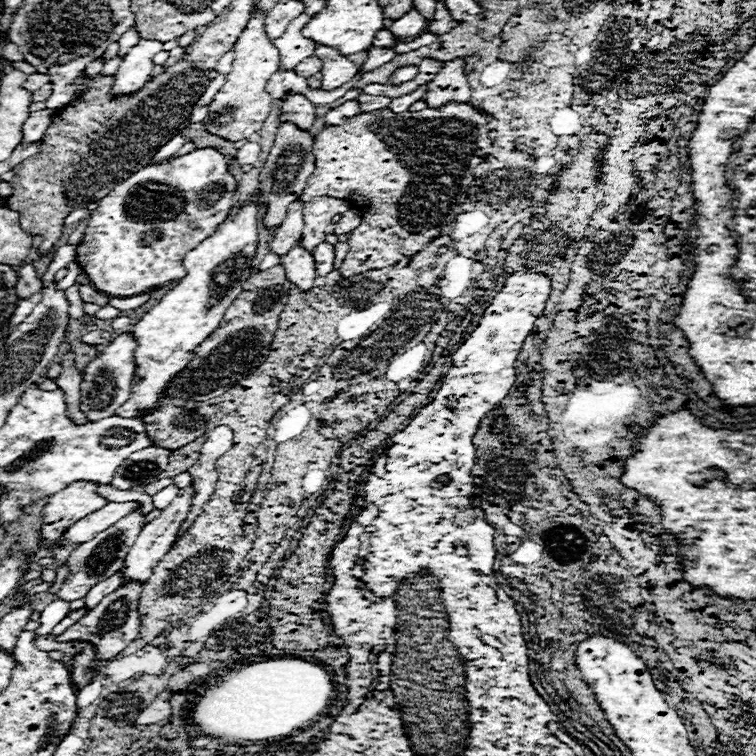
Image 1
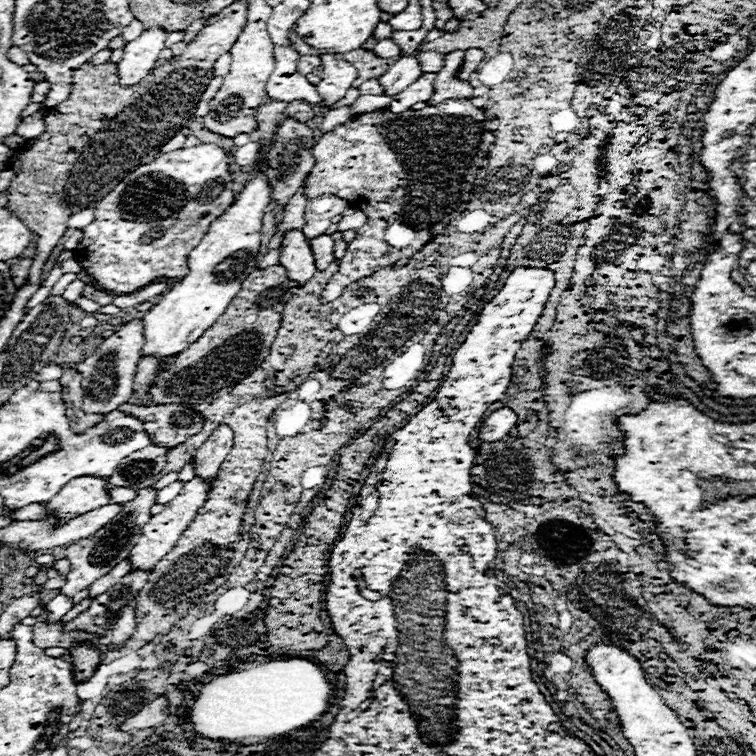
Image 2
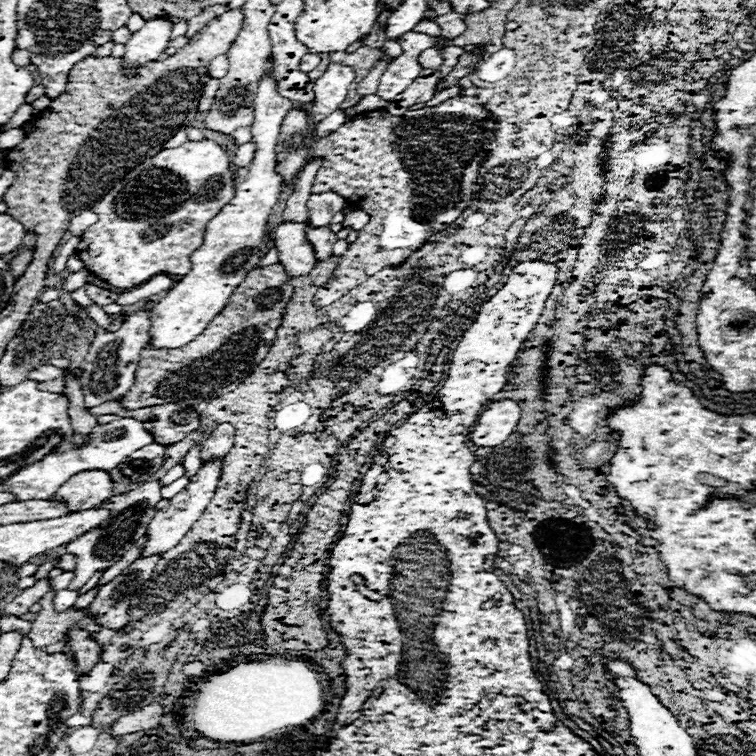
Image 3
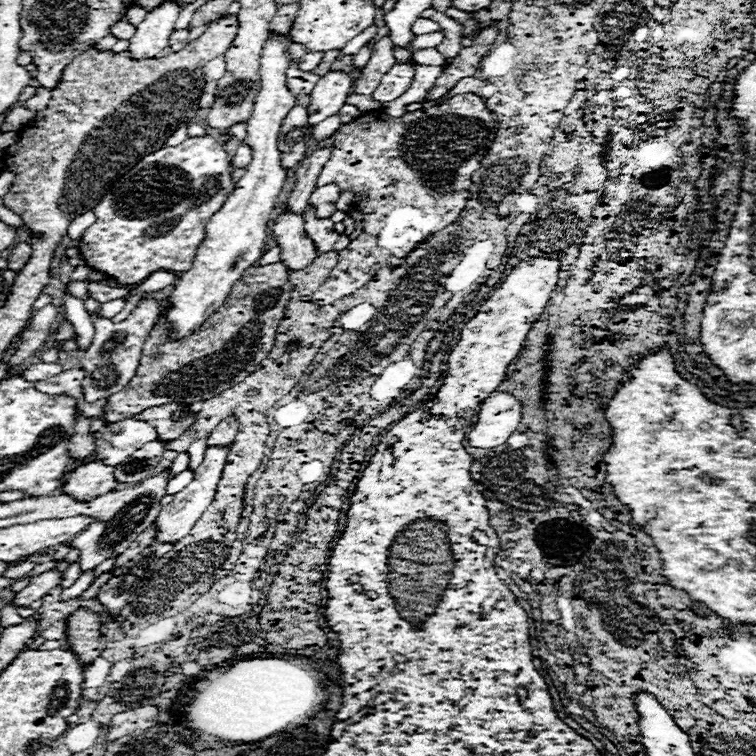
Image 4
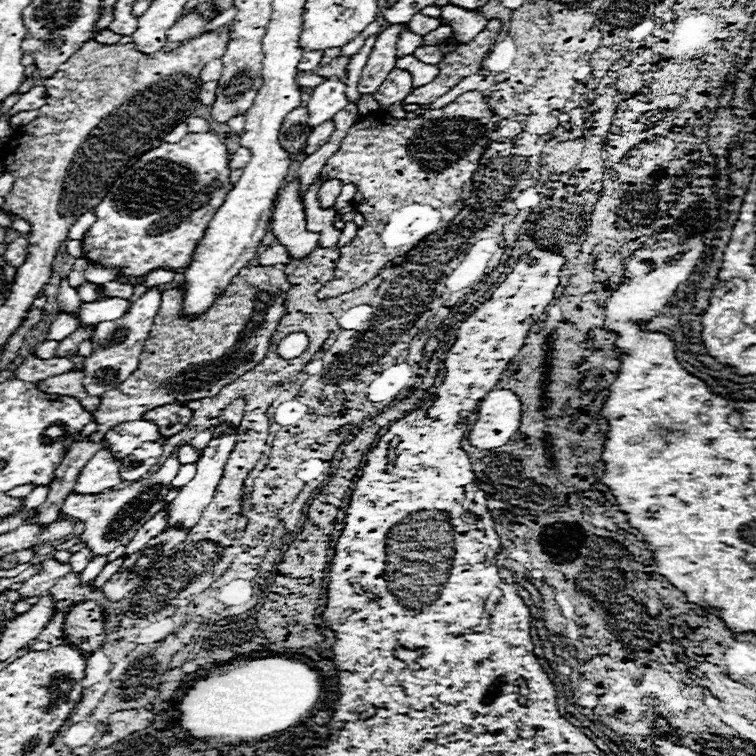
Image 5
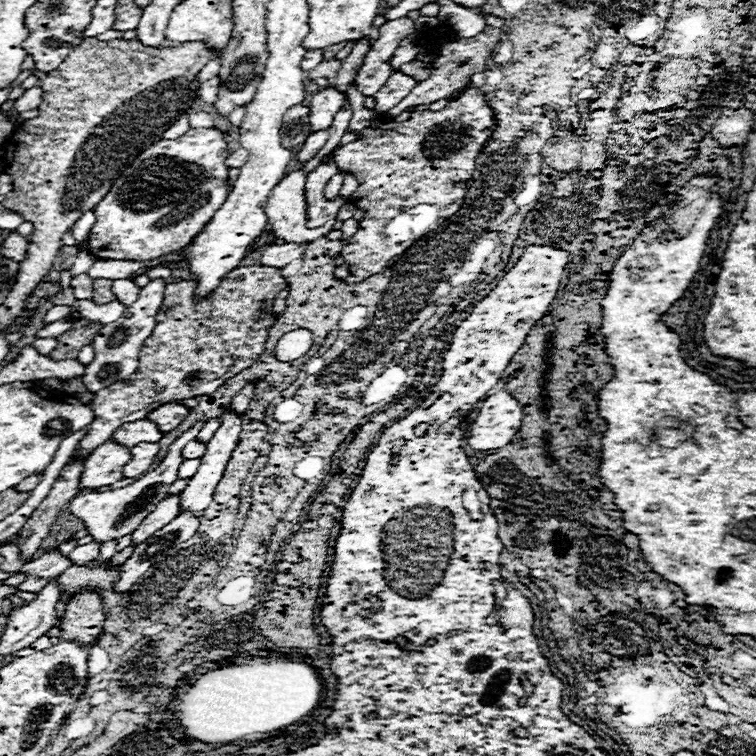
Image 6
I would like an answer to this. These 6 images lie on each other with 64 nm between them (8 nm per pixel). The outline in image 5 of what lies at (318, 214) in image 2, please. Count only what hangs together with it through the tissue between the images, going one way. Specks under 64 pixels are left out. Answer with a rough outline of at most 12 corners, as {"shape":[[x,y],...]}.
{"shape":[[328,180],[320,186],[320,206],[334,206],[342,182]]}

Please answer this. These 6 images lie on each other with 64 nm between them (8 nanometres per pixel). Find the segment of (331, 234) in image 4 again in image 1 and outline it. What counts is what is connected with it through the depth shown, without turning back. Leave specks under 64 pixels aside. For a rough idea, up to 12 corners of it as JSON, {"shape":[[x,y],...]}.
{"shape":[[322,242],[314,250],[318,276],[334,270],[334,246]]}

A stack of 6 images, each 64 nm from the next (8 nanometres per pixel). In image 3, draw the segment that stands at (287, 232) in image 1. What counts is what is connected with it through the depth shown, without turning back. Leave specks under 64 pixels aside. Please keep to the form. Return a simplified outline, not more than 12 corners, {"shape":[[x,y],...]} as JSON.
{"shape":[[320,160],[300,170],[294,192],[286,200],[284,220],[308,220],[306,202],[310,198]]}

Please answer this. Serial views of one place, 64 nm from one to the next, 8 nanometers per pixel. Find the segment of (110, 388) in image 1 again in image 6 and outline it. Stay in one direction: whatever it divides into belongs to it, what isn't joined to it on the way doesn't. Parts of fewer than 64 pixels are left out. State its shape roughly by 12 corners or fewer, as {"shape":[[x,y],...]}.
{"shape":[[152,280],[94,338],[84,386],[94,392],[138,368],[164,298]]}

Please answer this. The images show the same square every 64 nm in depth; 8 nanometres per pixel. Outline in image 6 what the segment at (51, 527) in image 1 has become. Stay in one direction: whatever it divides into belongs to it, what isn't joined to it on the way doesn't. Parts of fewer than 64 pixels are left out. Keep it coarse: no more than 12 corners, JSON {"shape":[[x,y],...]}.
{"shape":[[108,440],[98,446],[78,488],[102,488],[122,480],[130,450]]}

